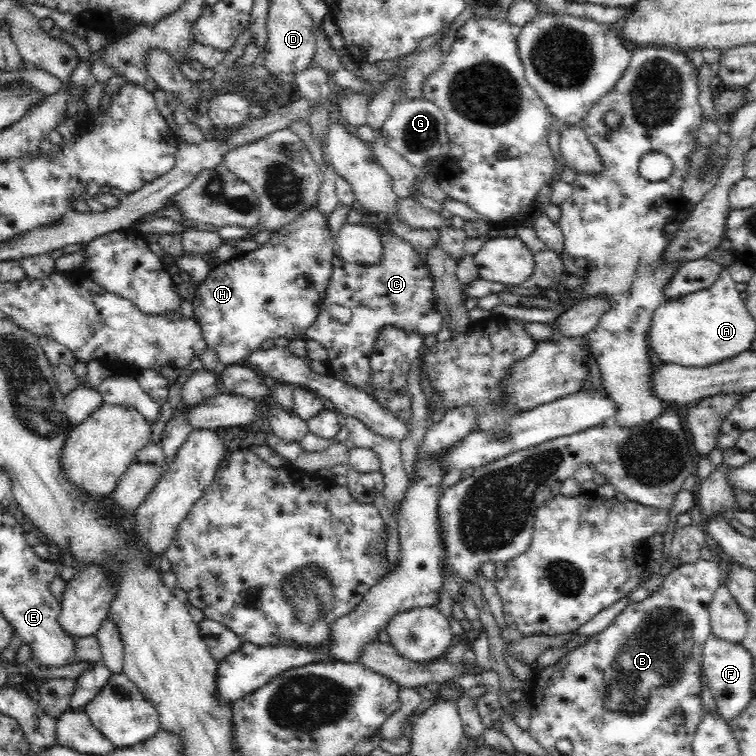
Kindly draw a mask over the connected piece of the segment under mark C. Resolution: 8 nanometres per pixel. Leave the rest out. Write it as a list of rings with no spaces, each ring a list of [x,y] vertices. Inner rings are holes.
[[[388,228],[375,230],[380,237],[382,252],[378,262],[371,265],[351,265],[344,259],[336,256],[332,260],[332,278],[326,292],[326,298],[320,306],[320,314],[316,322],[306,330],[305,339],[318,341],[328,351],[328,362],[331,376],[340,379],[345,384],[356,386],[371,394],[377,402],[389,413],[406,423],[411,422],[411,402],[408,394],[402,395],[397,391],[396,395],[388,392],[372,391],[368,387],[370,352],[374,341],[385,326],[416,331],[424,336],[438,333],[442,324],[442,315],[436,307],[437,294],[434,290],[434,281],[431,270],[425,260],[414,246],[395,235]],[[332,304],[346,306],[352,311],[350,319],[346,323],[333,318],[328,312]]]

